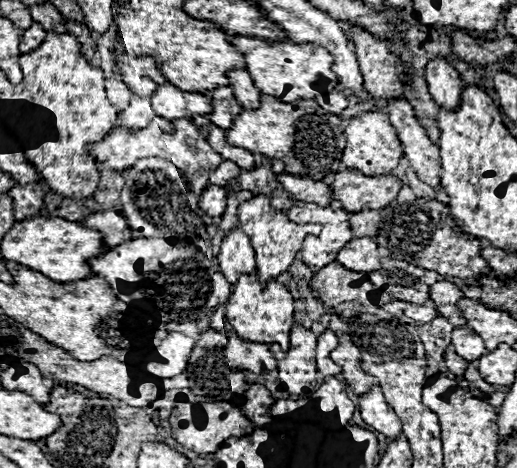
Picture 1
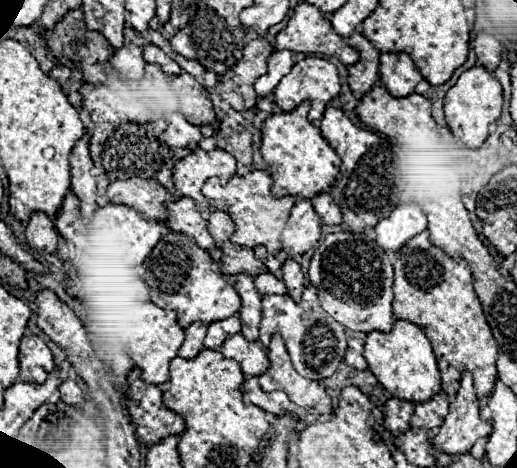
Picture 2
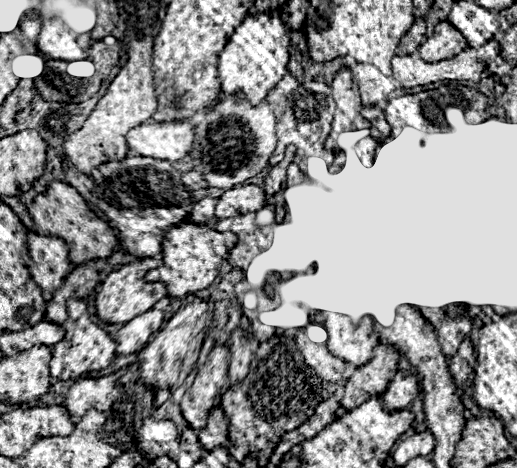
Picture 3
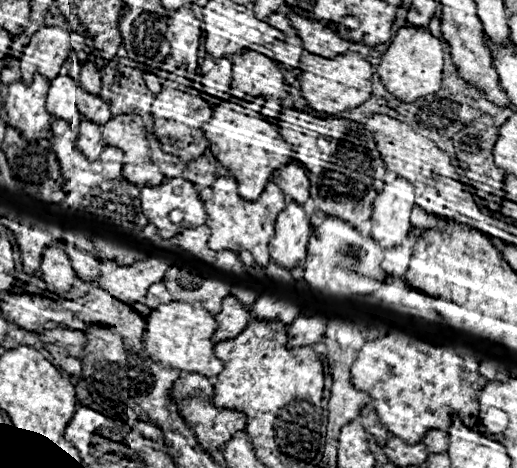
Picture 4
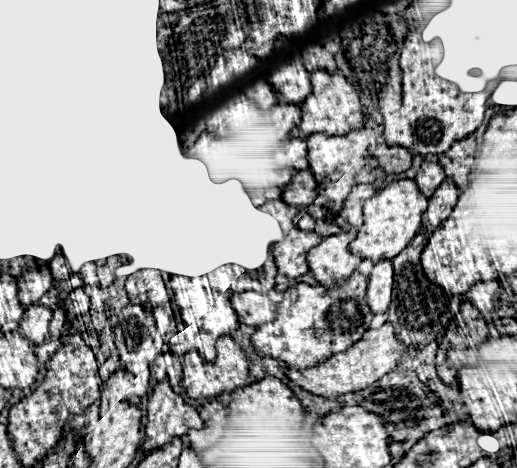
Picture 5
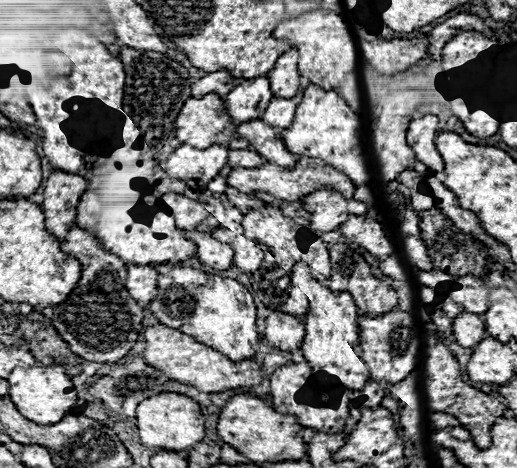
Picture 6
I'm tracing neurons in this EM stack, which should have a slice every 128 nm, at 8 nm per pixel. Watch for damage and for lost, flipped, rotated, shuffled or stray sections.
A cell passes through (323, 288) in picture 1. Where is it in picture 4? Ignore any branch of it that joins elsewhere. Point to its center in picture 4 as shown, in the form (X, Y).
(128, 131)

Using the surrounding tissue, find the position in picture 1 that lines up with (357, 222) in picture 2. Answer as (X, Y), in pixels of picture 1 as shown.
(204, 329)

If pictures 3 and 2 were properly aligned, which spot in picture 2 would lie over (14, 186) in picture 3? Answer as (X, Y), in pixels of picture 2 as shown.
(449, 104)

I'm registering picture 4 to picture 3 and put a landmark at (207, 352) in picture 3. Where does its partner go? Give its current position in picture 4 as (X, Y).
(160, 138)

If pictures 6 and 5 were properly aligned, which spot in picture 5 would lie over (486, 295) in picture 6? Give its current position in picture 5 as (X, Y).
(13, 280)

